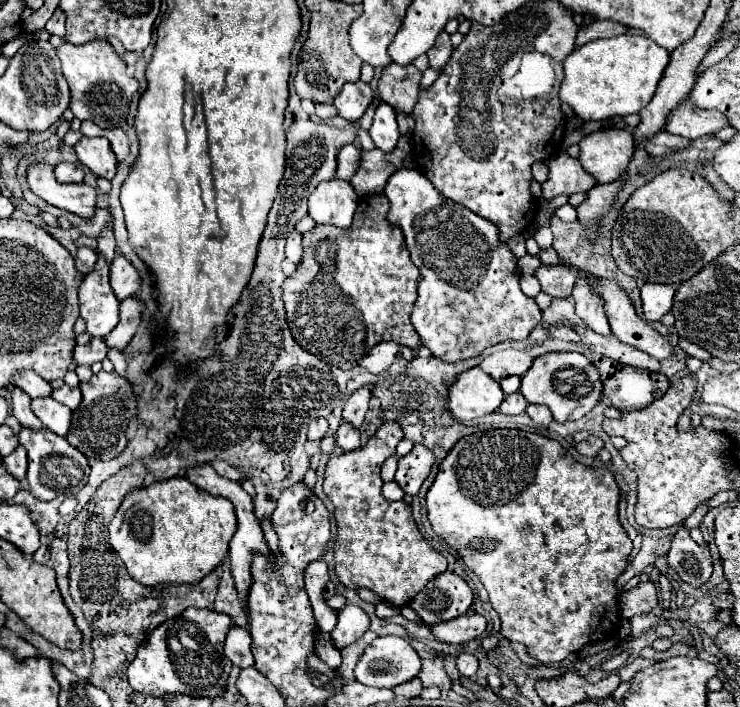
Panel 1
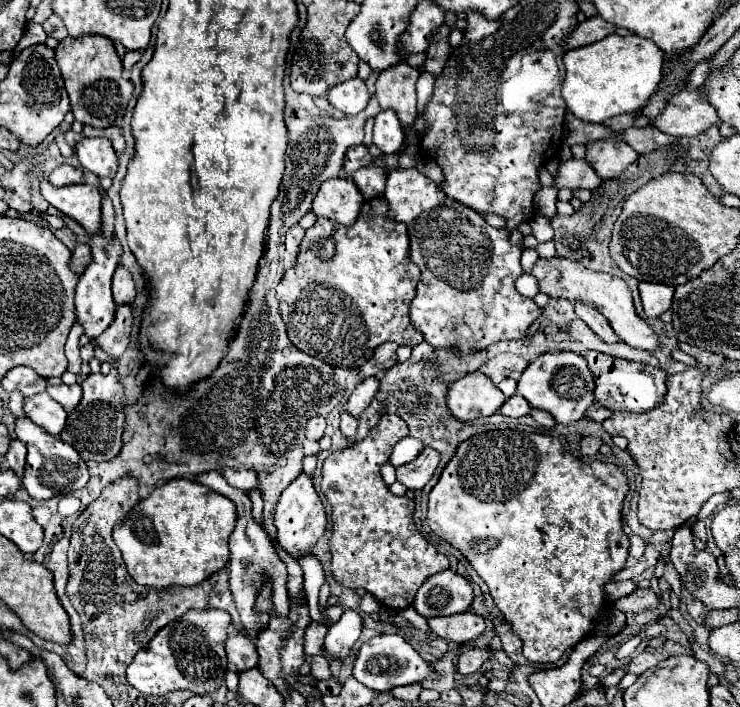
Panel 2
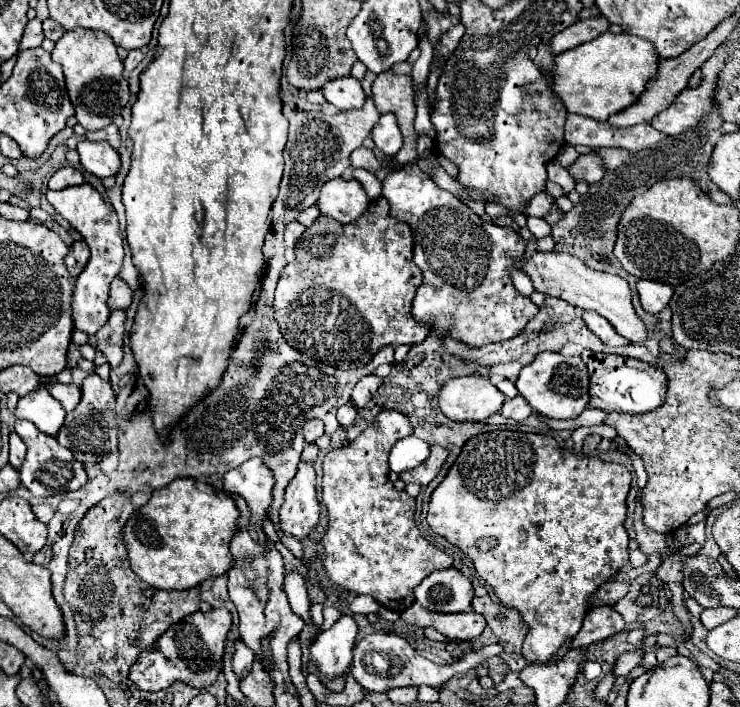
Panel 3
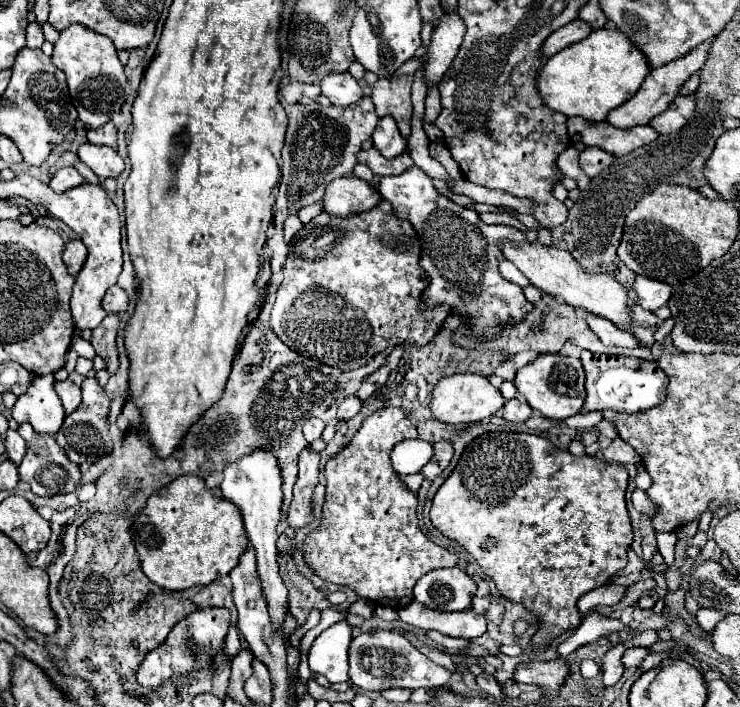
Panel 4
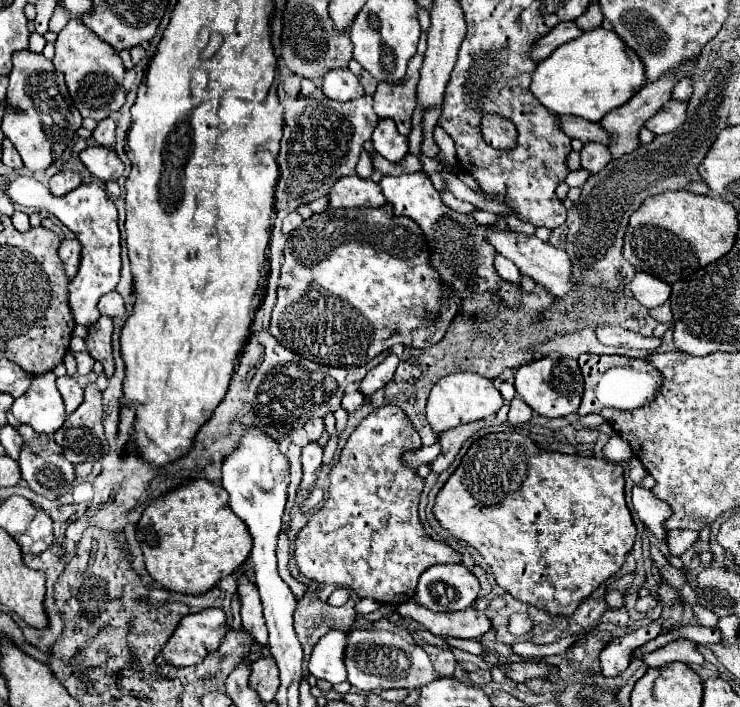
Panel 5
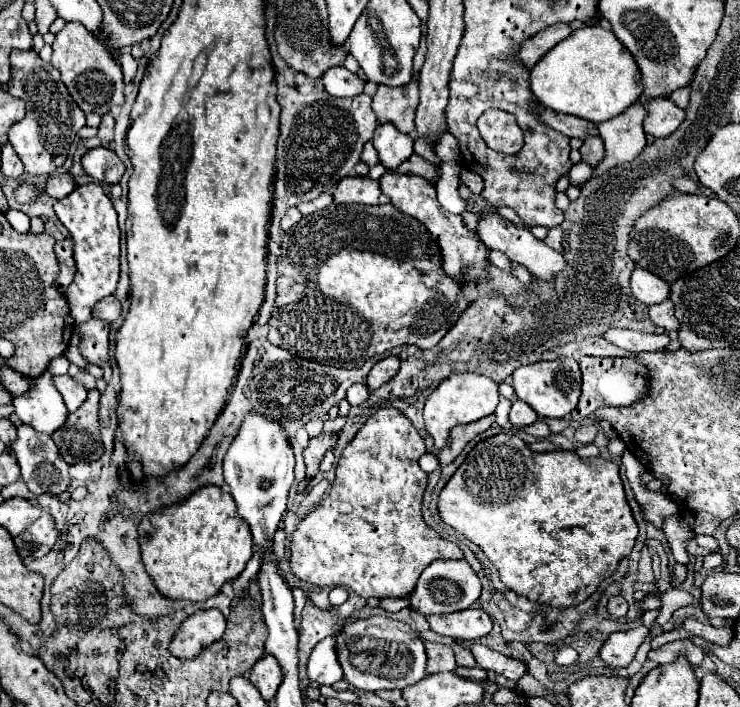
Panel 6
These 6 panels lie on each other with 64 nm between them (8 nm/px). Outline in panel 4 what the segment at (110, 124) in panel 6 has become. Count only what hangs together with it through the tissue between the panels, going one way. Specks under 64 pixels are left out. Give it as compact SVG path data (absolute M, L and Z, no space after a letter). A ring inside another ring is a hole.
M108 122L108 124L104 124L104 128L88 130L86 138L88 138L92 144L106 144L106 146L116 148L116 126L114 126L112 122Z

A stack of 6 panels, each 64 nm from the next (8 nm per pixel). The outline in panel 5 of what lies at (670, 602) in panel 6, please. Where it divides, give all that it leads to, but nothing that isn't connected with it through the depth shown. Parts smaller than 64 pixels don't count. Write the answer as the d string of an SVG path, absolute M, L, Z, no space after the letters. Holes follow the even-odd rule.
M654 620L644 628L638 628L622 638L612 640L600 654L600 666L602 666L602 674L606 678L616 678L622 670L628 668L628 658L630 654L644 646L646 642L654 640L662 630L662 620Z

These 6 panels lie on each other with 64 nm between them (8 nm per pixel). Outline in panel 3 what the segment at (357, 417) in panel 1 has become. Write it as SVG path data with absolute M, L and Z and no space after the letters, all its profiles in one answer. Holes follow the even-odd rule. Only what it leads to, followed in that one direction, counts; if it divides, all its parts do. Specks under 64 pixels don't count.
M370 374L370 376L364 376L356 386L354 386L354 392L352 392L352 398L350 398L350 404L354 404L354 408L364 408L370 398L376 394L376 390L380 388L382 384L382 378L376 376L376 374Z

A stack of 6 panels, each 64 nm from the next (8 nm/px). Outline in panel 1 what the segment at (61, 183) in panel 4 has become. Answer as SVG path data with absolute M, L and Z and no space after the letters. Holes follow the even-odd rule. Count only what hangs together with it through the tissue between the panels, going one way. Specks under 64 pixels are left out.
M70 162L58 164L54 168L54 172L56 172L56 178L60 182L82 182L82 178L84 178L84 170L76 164L70 164Z

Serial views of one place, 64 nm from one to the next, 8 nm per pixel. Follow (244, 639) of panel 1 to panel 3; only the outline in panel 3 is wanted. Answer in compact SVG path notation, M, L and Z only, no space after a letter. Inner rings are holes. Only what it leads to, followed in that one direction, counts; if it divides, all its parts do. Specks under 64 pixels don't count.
M234 640L234 654L232 654L232 666L234 666L234 672L242 678L250 672L252 668L252 662L254 662L256 654L252 648L248 648L242 640Z

